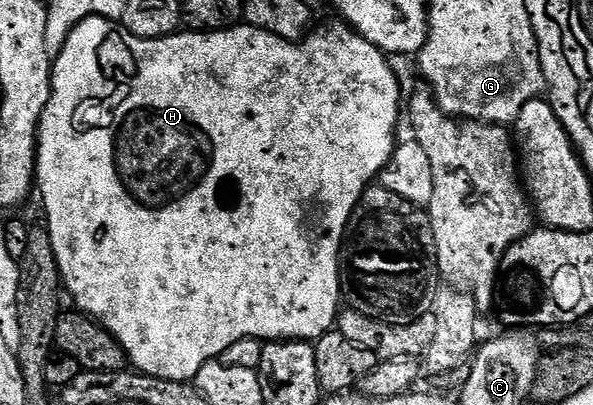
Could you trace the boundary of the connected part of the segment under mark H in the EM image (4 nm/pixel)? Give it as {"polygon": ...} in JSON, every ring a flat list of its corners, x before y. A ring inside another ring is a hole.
{"polygon":[[84,18,67,36,63,48,55,55,53,62,53,91,49,97,47,108,41,117,41,125,37,132,37,172,35,186,41,190,41,202,45,205,45,218,54,246,55,260,64,289,69,289,73,297,72,304,82,314,91,317,117,341,128,358,128,365,134,371,140,371,148,377,159,377,167,381,189,382,196,379,203,364,217,360,225,348,244,338,258,340,316,340,334,329,341,296,341,241,345,239,345,229,349,223,351,212,357,206,364,190,374,185,381,170,391,160,393,147,399,138,393,133,397,130,397,121,403,118,403,94,397,83,397,74,389,67,390,59,375,44,371,44,363,36,359,36,352,26,344,21,336,20,330,26,321,26,305,35,299,42,285,42,279,36,263,34,252,28,234,28,232,30,214,30,212,32,176,32,165,38,141,39,122,28,112,18]]}

